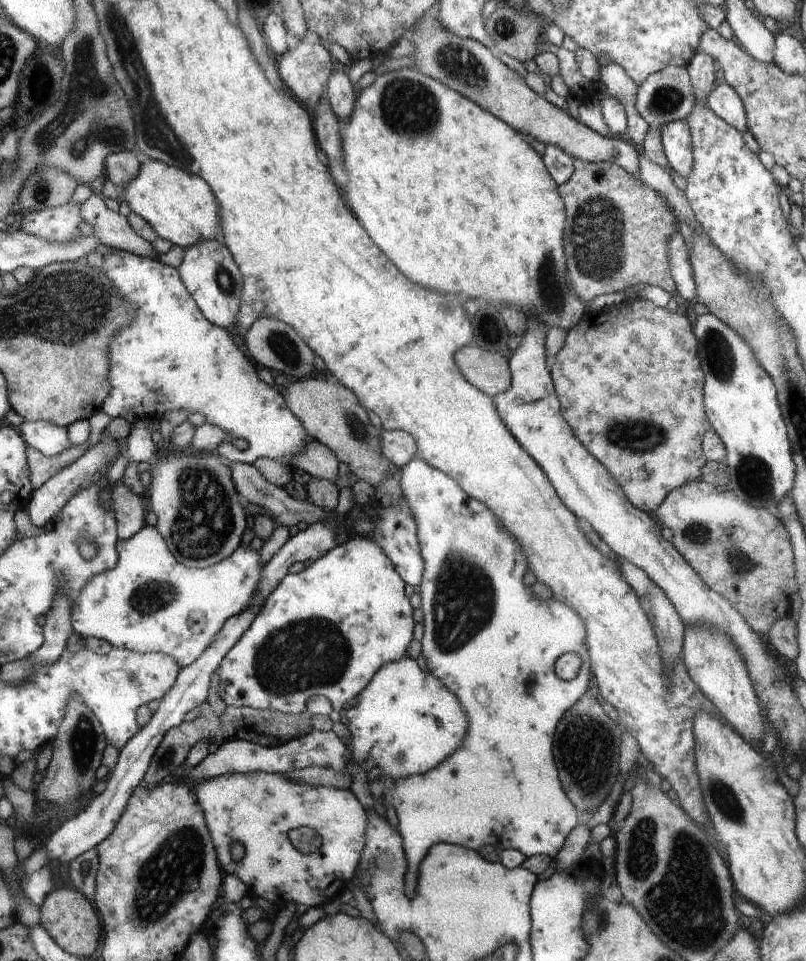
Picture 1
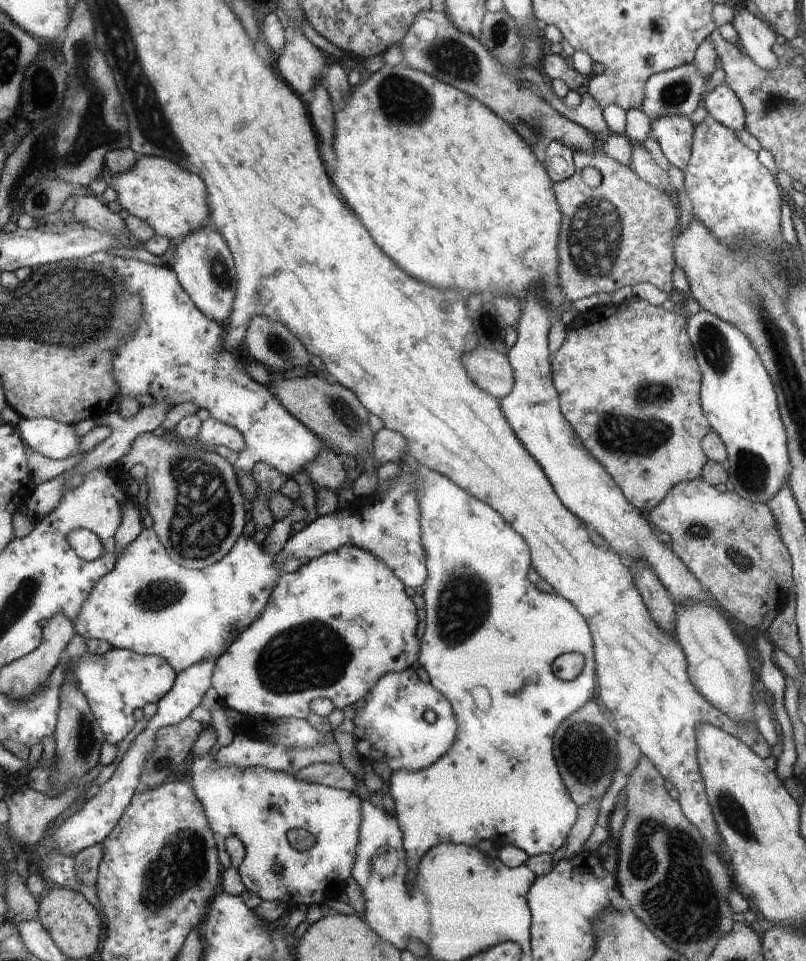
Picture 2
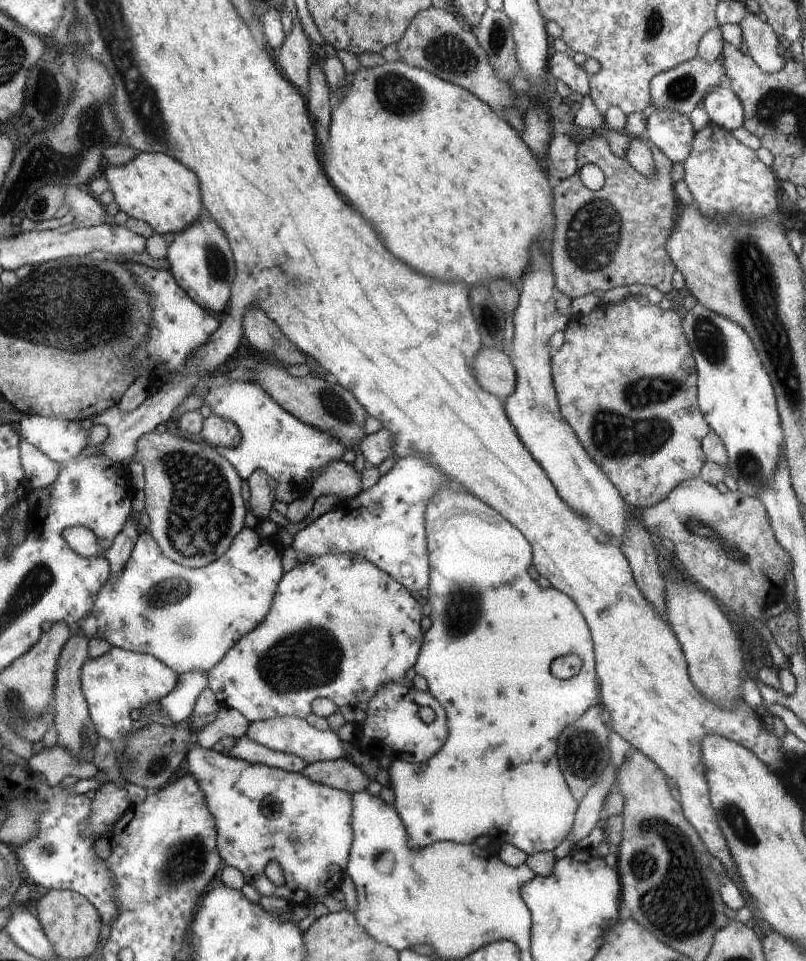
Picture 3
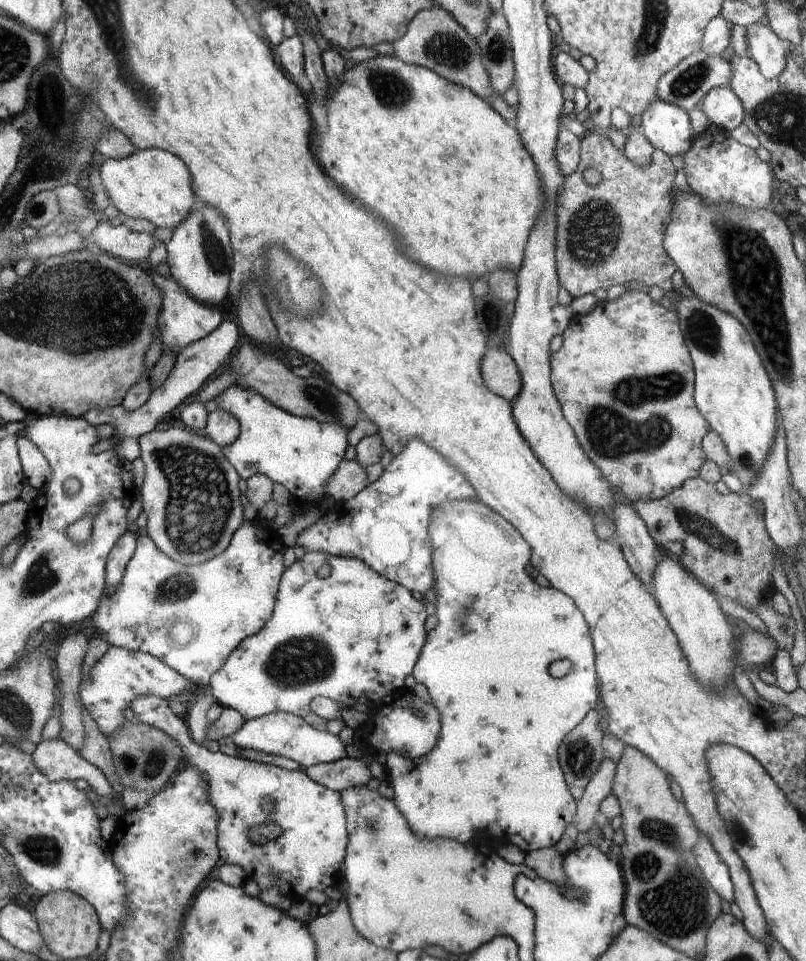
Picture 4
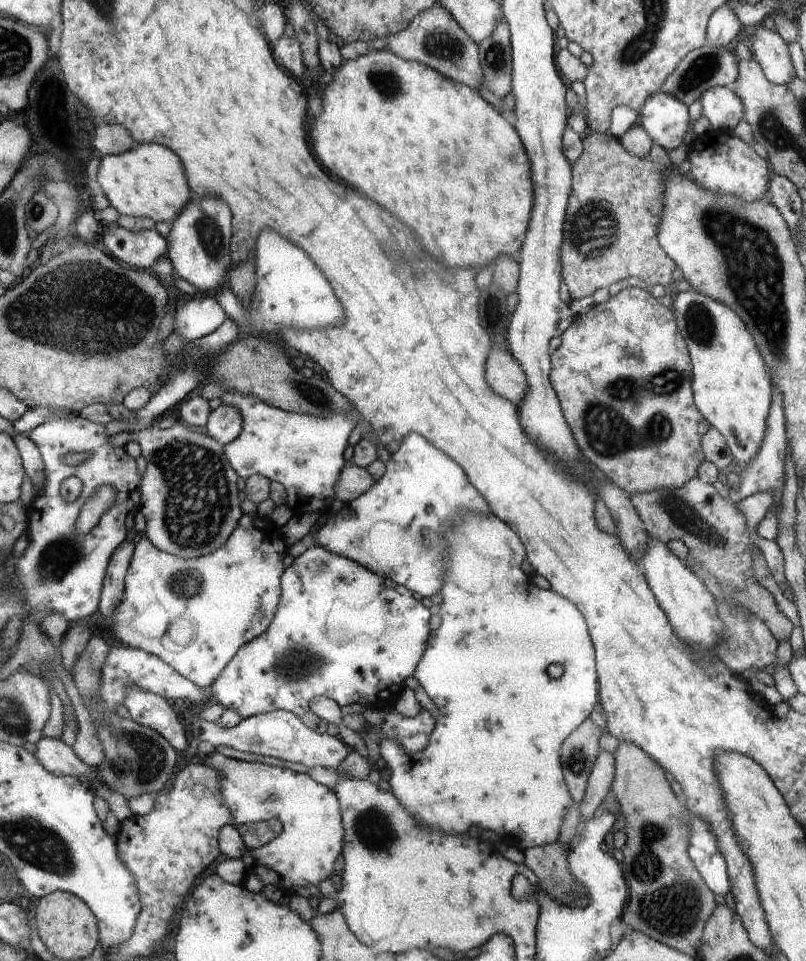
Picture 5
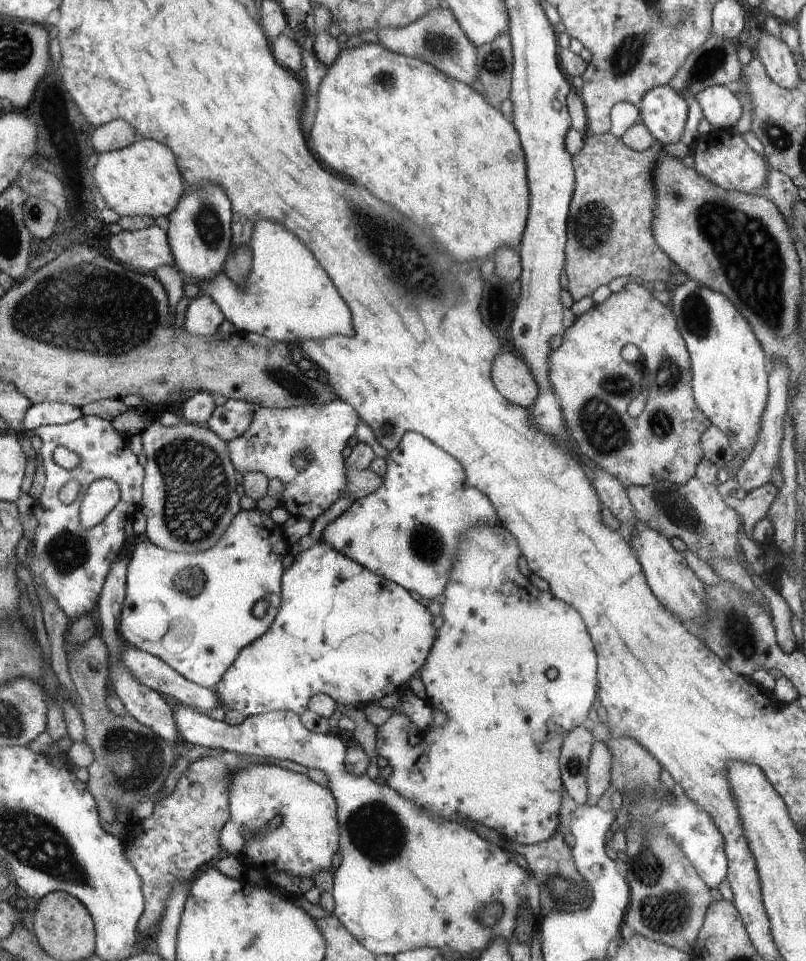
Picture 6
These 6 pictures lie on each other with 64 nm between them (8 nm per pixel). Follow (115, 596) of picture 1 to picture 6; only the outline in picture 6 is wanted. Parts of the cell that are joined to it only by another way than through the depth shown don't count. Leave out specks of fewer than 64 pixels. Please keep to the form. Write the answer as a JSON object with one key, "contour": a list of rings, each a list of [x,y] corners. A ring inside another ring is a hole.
{"contour":[[[257,508],[250,511],[241,509],[226,528],[220,542],[204,552],[170,552],[149,540],[140,542],[130,552],[127,566],[126,596],[118,624],[120,636],[125,644],[161,658],[180,676],[200,686],[214,689],[228,667],[237,659],[240,650],[266,634],[274,622],[282,602],[281,578],[285,571],[282,560],[289,554],[289,548],[290,543],[286,540],[283,527]],[[260,600],[268,602],[268,610],[262,618],[256,617],[253,612],[254,605]],[[176,620],[180,632],[184,628],[184,636],[174,634],[174,640],[178,638],[178,650],[170,650],[162,644],[162,638],[170,632],[170,624]]]}

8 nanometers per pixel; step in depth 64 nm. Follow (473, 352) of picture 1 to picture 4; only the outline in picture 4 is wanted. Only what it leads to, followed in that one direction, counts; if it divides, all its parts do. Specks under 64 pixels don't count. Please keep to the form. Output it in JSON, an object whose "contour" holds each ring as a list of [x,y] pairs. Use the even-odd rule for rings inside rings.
{"contour":[[[505,346],[500,350],[487,347],[486,354],[480,362],[480,374],[484,386],[509,403],[520,394],[520,371]]]}

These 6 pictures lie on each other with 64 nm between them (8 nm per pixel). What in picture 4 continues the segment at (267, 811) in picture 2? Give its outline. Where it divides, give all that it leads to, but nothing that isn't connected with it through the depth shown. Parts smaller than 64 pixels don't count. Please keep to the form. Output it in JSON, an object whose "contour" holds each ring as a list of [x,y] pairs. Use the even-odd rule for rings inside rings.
{"contour":[[[156,695],[140,696],[132,702],[130,708],[134,710],[140,723],[154,726],[166,732],[170,738],[174,738],[192,768],[196,768],[208,782],[208,798],[216,808],[219,818],[218,852],[226,864],[241,866],[248,880],[262,884],[262,888],[280,886],[280,894],[288,897],[292,903],[298,899],[305,899],[307,892],[312,889],[324,892],[328,887],[340,887],[343,879],[340,865],[345,863],[348,846],[346,812],[340,792],[314,782],[302,771],[284,770],[277,766],[232,757],[221,751],[211,752],[204,744],[198,745],[193,741],[188,723],[176,718],[168,702]],[[267,872],[270,872],[268,880],[258,880],[258,877]]]}

